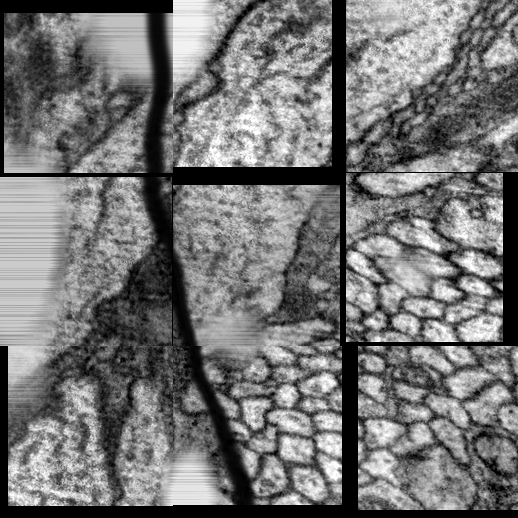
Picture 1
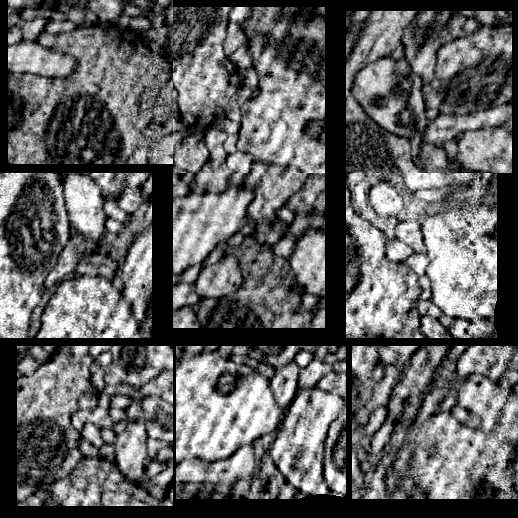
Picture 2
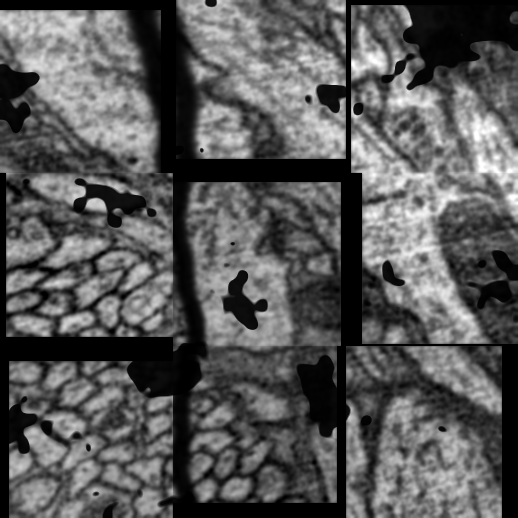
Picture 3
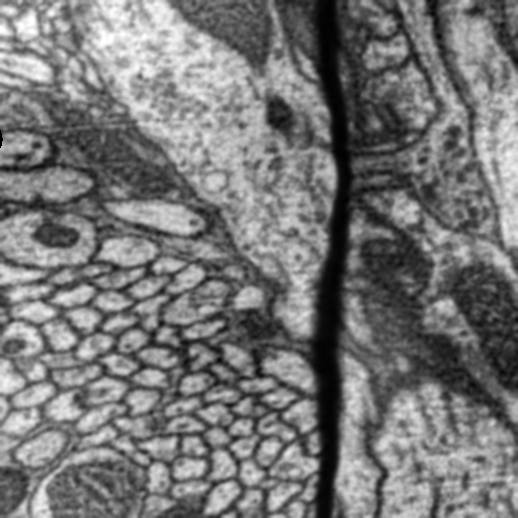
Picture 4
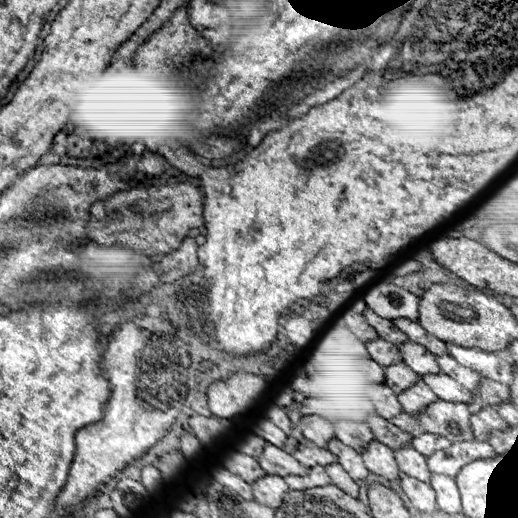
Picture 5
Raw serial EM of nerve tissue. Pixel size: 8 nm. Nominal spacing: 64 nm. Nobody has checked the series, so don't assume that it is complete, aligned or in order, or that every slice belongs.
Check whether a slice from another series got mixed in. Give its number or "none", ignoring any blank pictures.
2

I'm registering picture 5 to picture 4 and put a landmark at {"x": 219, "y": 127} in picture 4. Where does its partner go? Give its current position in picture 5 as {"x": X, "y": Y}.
{"x": 388, "y": 183}

